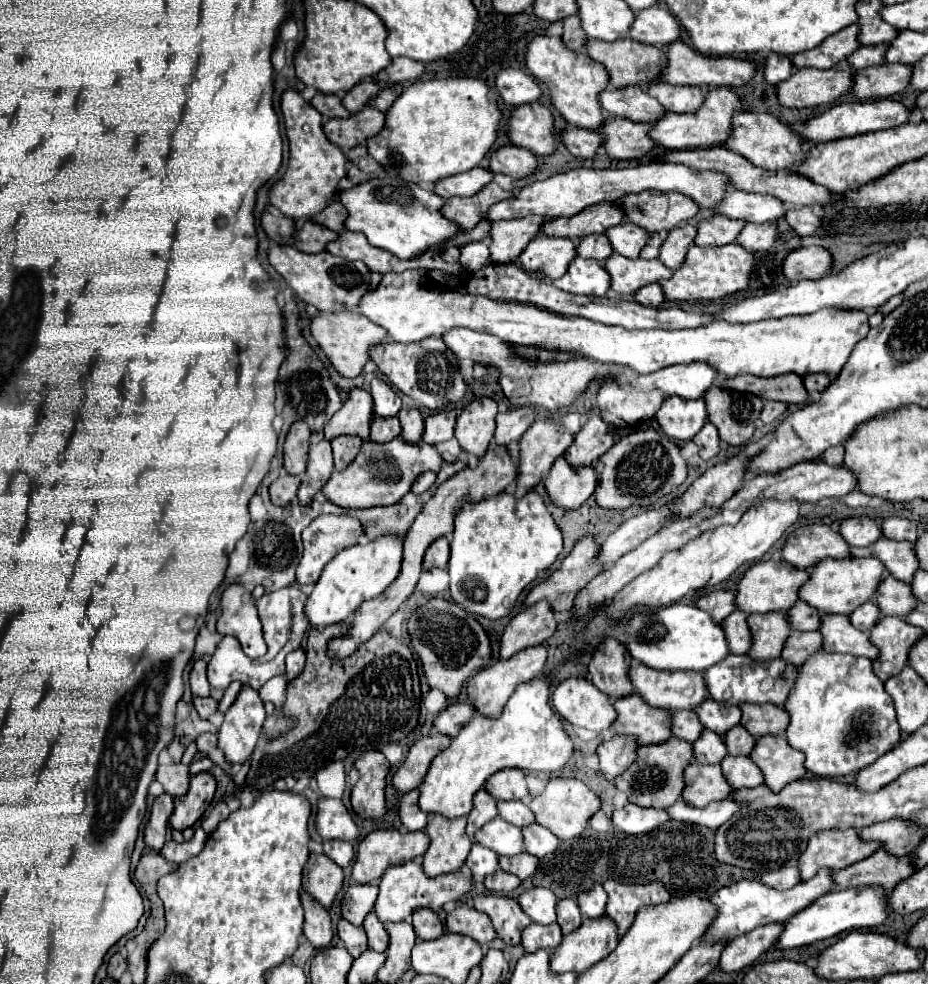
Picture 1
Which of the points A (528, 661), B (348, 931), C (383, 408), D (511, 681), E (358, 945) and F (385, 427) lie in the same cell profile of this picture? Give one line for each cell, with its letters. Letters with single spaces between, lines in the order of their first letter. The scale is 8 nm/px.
A D
B E
C
F

